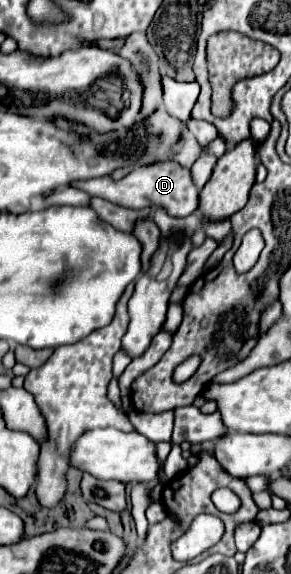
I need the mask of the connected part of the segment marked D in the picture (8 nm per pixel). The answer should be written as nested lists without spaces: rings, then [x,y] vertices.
[[[173,160],[137,166],[131,174],[127,174],[121,180],[111,180],[111,176],[99,176],[99,178],[91,178],[91,180],[77,180],[69,186],[75,186],[91,196],[99,196],[113,204],[127,206],[133,210],[147,208],[147,206],[163,206],[171,216],[179,216],[179,218],[193,214],[199,204],[199,190],[195,188],[195,184],[191,180],[191,172]]]

